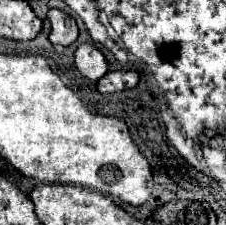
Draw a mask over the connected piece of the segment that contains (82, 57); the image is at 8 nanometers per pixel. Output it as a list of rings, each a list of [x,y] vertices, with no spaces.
[[[83,43],[77,47],[75,65],[77,65],[79,73],[83,77],[87,77],[89,81],[99,81],[109,71],[109,63],[107,63],[105,55],[101,53],[101,49],[93,47],[91,43]]]

